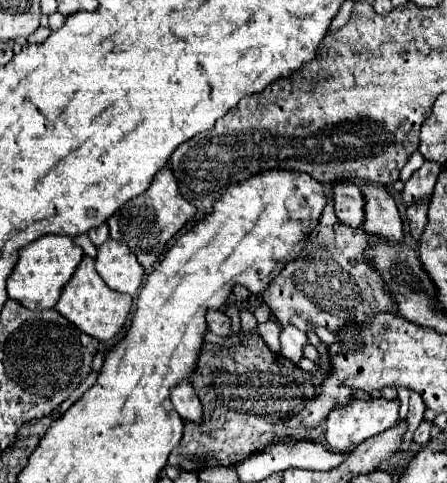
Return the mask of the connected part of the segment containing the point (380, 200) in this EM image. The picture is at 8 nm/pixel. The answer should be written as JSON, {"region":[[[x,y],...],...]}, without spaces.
{"region":[[[361,183],[359,187],[363,191],[363,201],[365,201],[363,229],[367,233],[379,233],[379,237],[391,237],[399,241],[399,237],[403,237],[403,221],[399,217],[391,193],[385,187],[371,183]]]}

